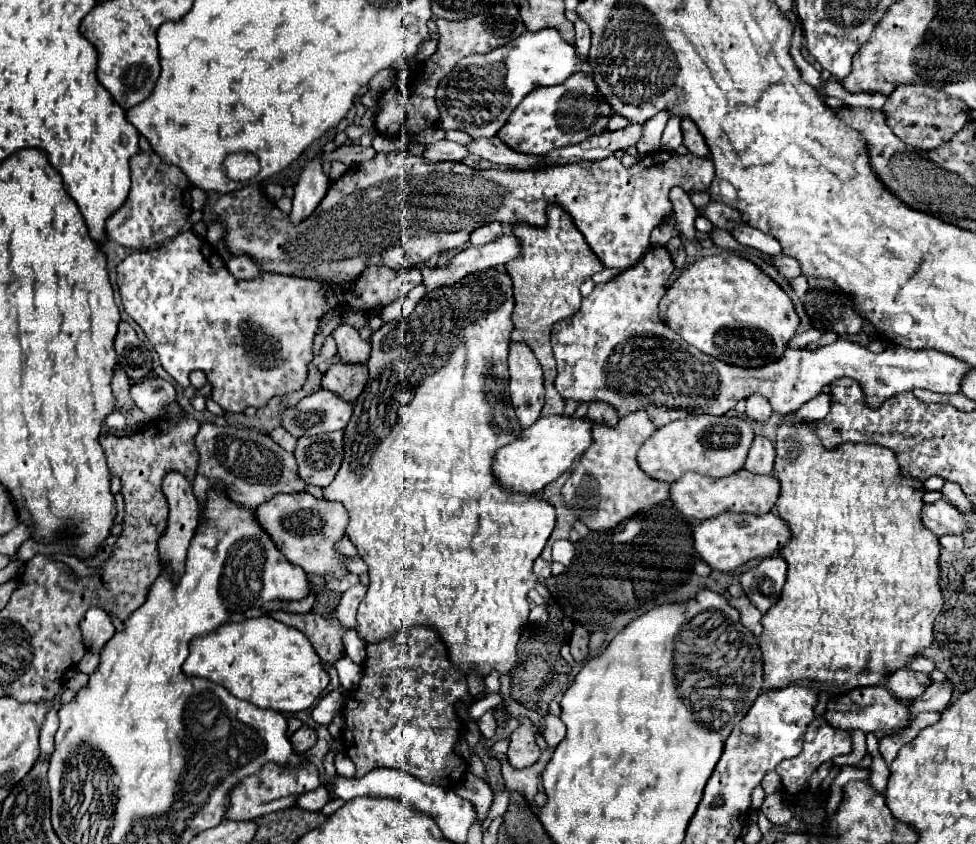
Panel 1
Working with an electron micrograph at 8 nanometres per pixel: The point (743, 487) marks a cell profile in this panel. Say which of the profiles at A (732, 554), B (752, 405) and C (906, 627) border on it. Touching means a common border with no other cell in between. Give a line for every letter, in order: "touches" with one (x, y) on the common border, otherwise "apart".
A: touches (736, 511)
B: apart
C: touches (779, 492)

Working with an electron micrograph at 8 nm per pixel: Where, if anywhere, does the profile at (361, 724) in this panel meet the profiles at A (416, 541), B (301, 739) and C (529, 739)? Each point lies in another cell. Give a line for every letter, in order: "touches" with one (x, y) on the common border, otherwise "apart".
A: touches (437, 633)
B: apart
C: apart

